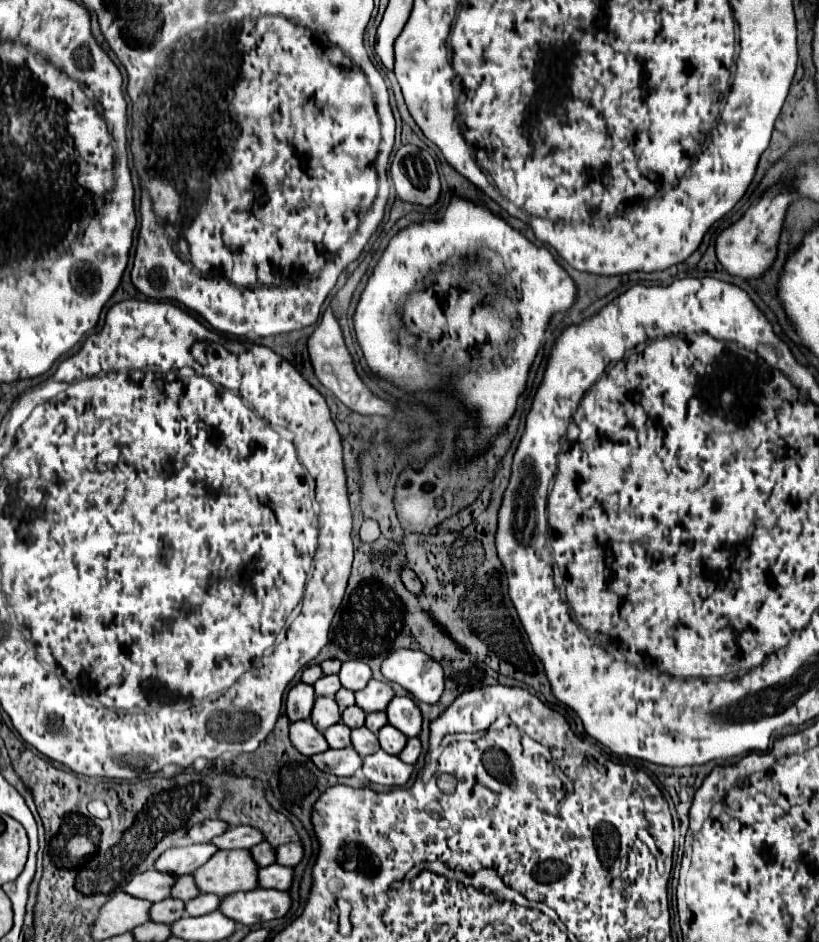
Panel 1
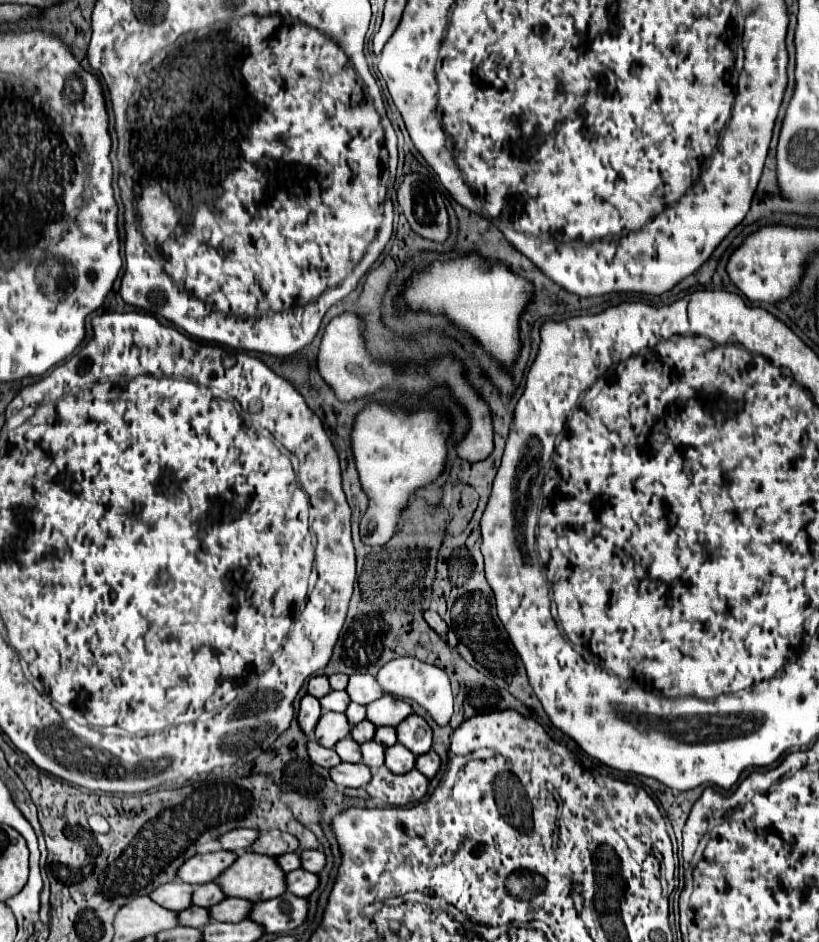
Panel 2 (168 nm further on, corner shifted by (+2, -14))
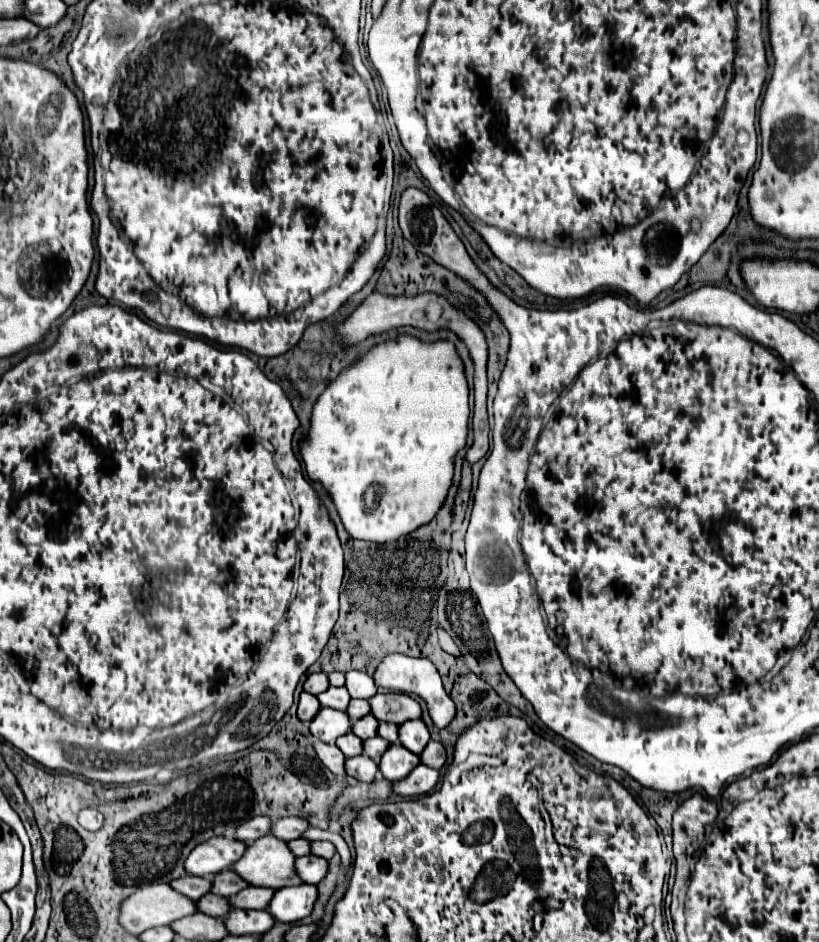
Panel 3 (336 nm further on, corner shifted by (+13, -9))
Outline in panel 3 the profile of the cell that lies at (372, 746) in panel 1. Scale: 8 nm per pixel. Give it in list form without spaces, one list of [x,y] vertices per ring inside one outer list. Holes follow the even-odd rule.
[[[372,737],[372,739],[366,739],[366,741],[364,741],[364,753],[366,753],[368,757],[372,757],[376,763],[380,761],[382,753],[384,753],[388,747],[390,747],[390,743],[384,741],[382,737]]]

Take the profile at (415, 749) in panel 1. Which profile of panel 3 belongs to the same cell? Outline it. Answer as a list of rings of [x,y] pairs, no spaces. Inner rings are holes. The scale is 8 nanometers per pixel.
[[[430,741],[426,745],[426,749],[422,751],[420,755],[422,763],[428,765],[428,767],[434,767],[434,769],[442,769],[444,763],[446,763],[446,749],[440,741]]]

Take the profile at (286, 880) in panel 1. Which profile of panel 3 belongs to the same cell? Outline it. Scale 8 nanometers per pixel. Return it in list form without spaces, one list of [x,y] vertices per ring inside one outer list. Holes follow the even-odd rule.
[[[306,855],[306,857],[298,857],[296,861],[296,871],[300,875],[300,879],[304,883],[320,883],[326,873],[328,873],[328,859],[324,857],[314,857],[314,855]]]

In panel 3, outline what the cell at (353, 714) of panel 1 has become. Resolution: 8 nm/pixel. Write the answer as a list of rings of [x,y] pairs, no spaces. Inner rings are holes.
[[[366,715],[358,721],[354,721],[352,725],[352,731],[360,737],[360,739],[370,739],[370,737],[376,737],[378,735],[378,719],[374,715]]]

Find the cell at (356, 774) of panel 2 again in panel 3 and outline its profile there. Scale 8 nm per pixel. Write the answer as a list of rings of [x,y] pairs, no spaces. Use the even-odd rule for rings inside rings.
[[[358,755],[352,759],[346,759],[346,773],[358,781],[372,783],[378,773],[378,763],[366,755]]]

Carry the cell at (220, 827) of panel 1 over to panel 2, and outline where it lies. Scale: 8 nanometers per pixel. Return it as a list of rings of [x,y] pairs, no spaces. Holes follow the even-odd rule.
[[[231,830],[229,834],[221,836],[221,848],[231,852],[243,852],[253,844],[257,834],[257,830]]]

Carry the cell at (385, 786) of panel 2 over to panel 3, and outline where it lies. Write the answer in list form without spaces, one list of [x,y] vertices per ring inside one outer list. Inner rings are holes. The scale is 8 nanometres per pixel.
[[[418,765],[406,779],[394,783],[394,791],[402,797],[418,797],[430,793],[440,779],[440,771],[430,769],[428,765]]]

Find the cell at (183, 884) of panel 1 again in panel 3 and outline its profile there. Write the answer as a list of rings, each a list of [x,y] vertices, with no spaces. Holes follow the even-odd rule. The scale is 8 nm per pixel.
[[[232,869],[218,873],[212,879],[212,893],[216,895],[224,895],[224,897],[236,897],[244,887],[248,887],[250,883],[242,881],[242,877],[238,877],[238,873],[234,873]]]

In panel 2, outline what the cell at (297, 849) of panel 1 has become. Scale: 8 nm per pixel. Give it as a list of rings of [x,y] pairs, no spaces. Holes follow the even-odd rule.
[[[303,850],[301,852],[301,868],[317,874],[325,866],[325,856],[319,850]]]

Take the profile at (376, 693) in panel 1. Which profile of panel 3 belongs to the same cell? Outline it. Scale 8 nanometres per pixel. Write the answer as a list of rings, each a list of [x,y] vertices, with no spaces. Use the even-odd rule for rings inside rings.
[[[376,693],[374,697],[370,697],[370,705],[372,715],[378,721],[390,721],[402,725],[402,721],[422,717],[420,703],[406,693]]]

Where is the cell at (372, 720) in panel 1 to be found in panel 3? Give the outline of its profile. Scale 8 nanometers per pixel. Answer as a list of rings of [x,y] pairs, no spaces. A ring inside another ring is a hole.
[[[380,723],[378,735],[384,737],[386,741],[390,741],[390,743],[398,743],[398,725],[394,725],[394,723]]]

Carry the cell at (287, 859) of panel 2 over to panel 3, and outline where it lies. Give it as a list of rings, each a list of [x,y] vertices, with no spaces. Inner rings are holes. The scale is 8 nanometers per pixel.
[[[300,837],[300,839],[290,841],[288,845],[290,845],[290,849],[292,849],[292,853],[294,853],[296,857],[302,857],[302,855],[308,855],[308,853],[310,853],[310,843],[312,843],[312,841]]]

